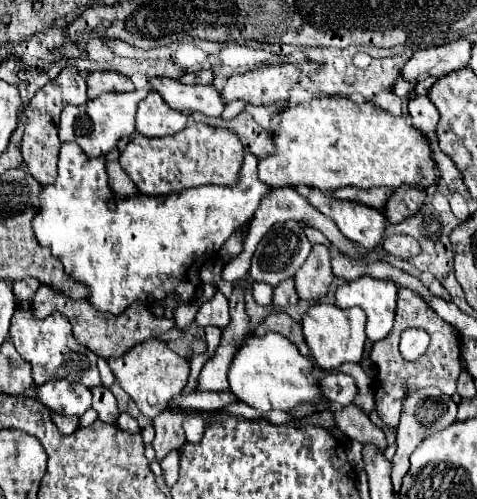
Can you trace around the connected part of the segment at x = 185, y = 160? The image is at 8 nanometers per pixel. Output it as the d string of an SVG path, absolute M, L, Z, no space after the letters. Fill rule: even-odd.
M194 123L176 135L146 139L136 135L120 155L122 169L144 195L168 195L200 185L234 185L242 167L244 147L232 131ZM144 141L144 143L142 143Z

